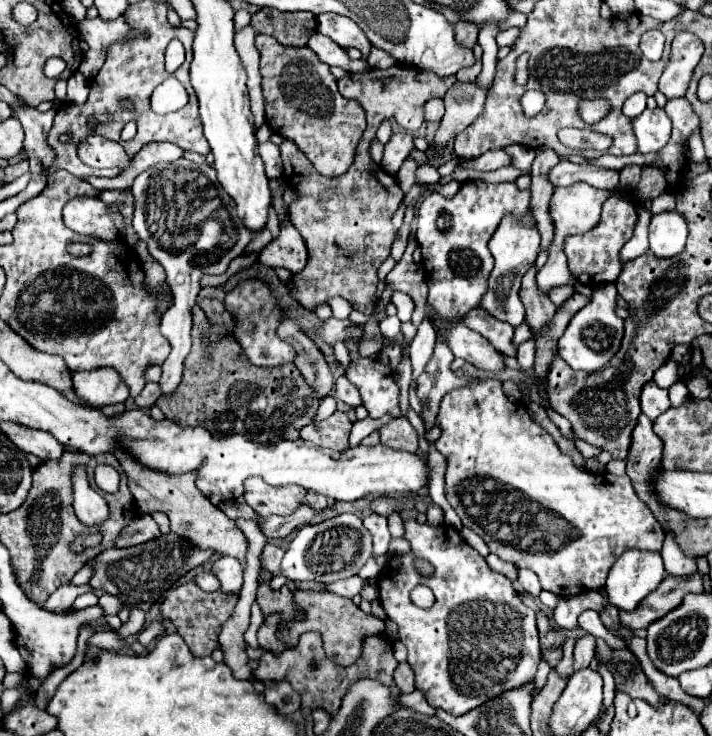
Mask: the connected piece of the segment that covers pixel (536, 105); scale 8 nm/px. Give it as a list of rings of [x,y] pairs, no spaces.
[[[528,90],[522,96],[520,104],[526,116],[535,116],[544,106],[544,94],[539,90]]]

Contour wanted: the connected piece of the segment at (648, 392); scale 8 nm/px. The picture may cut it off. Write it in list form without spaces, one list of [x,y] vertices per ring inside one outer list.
[[[654,382],[646,384],[640,394],[640,406],[642,406],[642,414],[646,414],[650,420],[654,420],[656,416],[660,416],[662,412],[666,412],[670,408],[668,390],[658,388]]]

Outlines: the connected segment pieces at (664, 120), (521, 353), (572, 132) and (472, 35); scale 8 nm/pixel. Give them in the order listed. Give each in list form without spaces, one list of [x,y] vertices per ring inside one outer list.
[[[646,108],[640,116],[632,118],[632,130],[638,142],[638,154],[652,154],[668,142],[672,126],[662,108]]]
[[[526,340],[524,344],[518,346],[518,356],[516,356],[516,360],[518,360],[522,372],[528,370],[528,368],[532,368],[532,364],[534,364],[534,352],[536,352],[536,346],[534,346],[532,340]]]
[[[562,128],[558,132],[558,138],[564,146],[574,150],[608,150],[610,138],[604,134],[598,134],[594,130],[578,130],[578,128]]]
[[[458,22],[456,24],[456,40],[464,48],[474,48],[476,42],[478,42],[476,36],[478,36],[478,28],[474,24],[468,24],[468,22]]]

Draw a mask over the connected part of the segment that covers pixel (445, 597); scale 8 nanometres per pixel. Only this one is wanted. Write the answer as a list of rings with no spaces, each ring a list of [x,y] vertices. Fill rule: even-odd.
[[[406,520],[404,528],[404,538],[412,544],[412,550],[410,554],[394,556],[390,564],[378,574],[378,590],[382,608],[386,610],[388,618],[398,624],[400,640],[408,648],[408,664],[416,674],[416,688],[424,692],[428,704],[442,708],[452,716],[462,716],[498,698],[510,688],[520,688],[522,684],[532,682],[534,672],[540,664],[536,614],[522,604],[512,582],[502,574],[492,572],[486,560],[452,526],[428,526],[418,524],[416,520]],[[416,558],[428,560],[434,566],[430,578],[422,576],[416,570]],[[418,584],[426,584],[436,596],[434,606],[428,610],[414,606],[410,600],[410,592]]]

